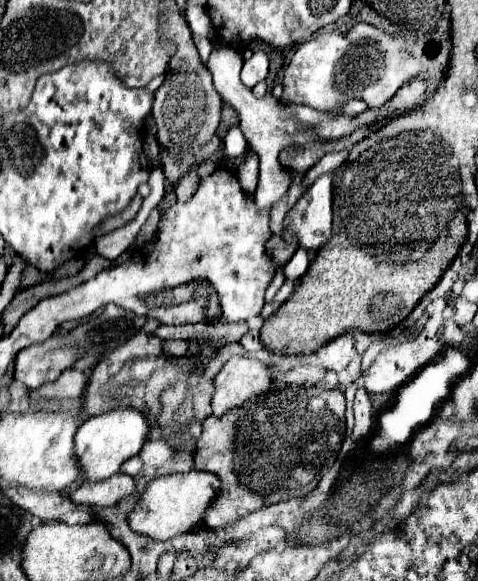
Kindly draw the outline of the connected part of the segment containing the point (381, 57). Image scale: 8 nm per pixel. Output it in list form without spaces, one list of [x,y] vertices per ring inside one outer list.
[[[357,23],[345,33],[323,33],[299,45],[283,75],[283,103],[301,103],[319,111],[331,111],[349,99],[361,99],[369,107],[381,107],[407,81],[419,77],[421,63],[403,57],[407,43],[395,39],[381,29]]]

